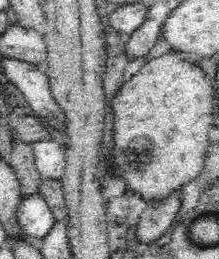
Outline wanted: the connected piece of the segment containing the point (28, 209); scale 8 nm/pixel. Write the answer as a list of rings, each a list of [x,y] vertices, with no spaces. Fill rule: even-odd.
[[[38,193],[23,197],[18,205],[17,219],[28,238],[43,239],[55,223],[49,204]]]

